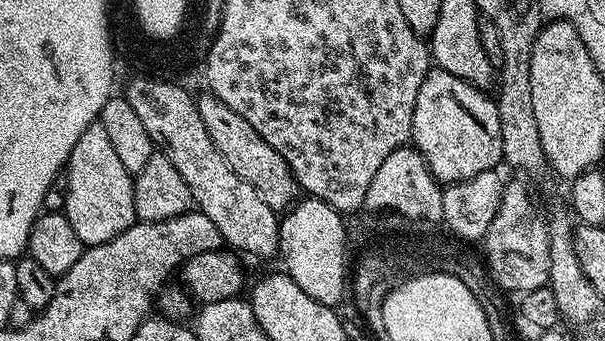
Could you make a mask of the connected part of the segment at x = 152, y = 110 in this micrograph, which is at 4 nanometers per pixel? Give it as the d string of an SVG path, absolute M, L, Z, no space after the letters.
M144 76L129 82L128 101L134 106L134 114L142 118L142 126L146 126L146 134L150 134L153 145L170 158L174 170L182 174L182 182L186 182L190 190L193 205L218 226L220 239L229 249L245 257L257 256L260 260L275 257L280 251L280 216L266 206L259 194L230 170L226 158L218 154L218 146L214 146L210 134L206 134L193 93L171 84L168 81L171 79Z

